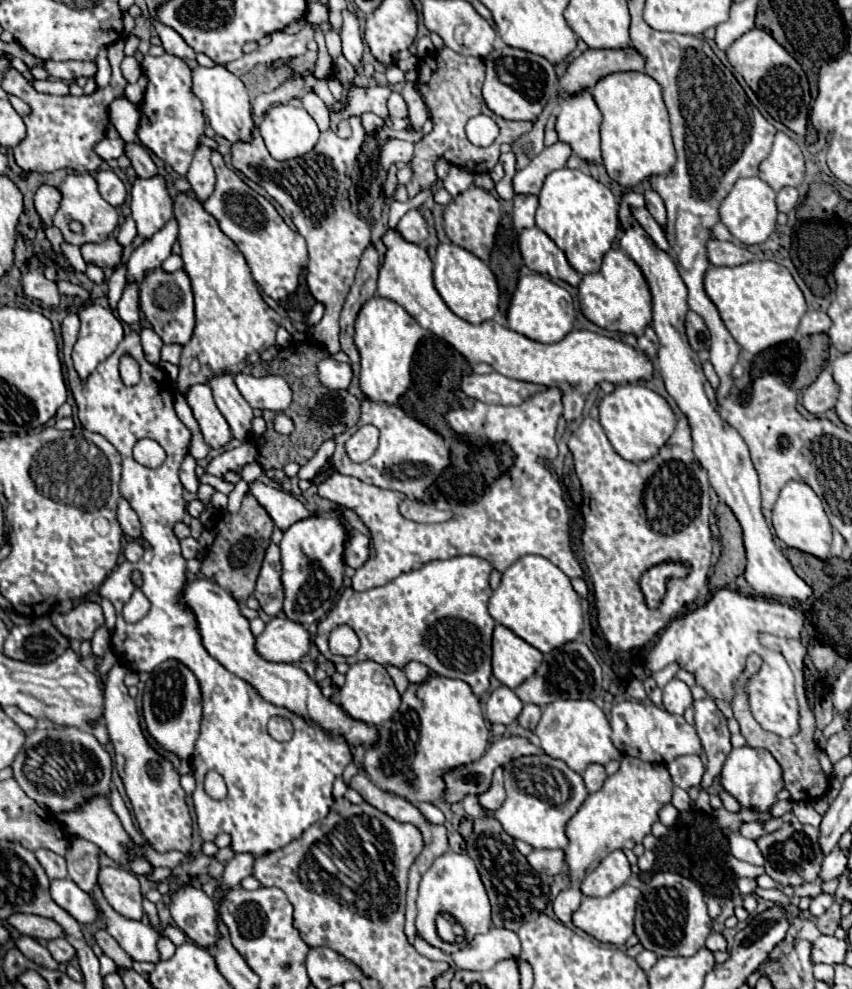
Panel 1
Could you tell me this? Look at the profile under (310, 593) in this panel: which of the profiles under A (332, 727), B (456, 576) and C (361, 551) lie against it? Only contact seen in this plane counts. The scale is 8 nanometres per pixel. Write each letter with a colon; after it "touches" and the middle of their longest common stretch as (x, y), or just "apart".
A: apart
B: touches (332, 607)
C: touches (344, 546)

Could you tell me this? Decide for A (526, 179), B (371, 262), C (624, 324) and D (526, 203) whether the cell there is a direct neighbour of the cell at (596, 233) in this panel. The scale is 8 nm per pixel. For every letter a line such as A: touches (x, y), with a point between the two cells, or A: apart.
A: touches (546, 177)
B: apart
C: touches (601, 263)
D: touches (536, 210)

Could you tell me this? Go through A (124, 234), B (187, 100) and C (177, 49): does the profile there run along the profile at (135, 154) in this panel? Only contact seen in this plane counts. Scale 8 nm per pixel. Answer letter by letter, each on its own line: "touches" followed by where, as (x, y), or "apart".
A: apart
B: touches (144, 146)
C: apart

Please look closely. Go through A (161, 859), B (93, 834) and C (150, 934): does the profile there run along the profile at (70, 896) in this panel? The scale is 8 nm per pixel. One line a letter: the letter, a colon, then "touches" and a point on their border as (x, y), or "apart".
A: apart
B: apart
C: touches (97, 907)

